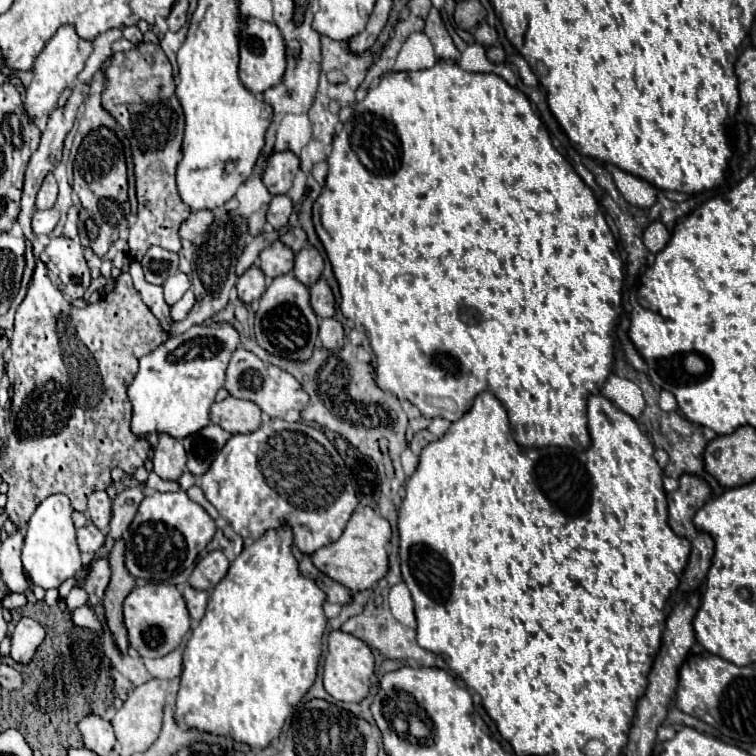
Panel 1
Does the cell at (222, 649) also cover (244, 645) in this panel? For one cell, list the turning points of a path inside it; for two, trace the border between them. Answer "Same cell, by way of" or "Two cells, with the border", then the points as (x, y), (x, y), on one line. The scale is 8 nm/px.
Same cell, by way of (230, 636)

